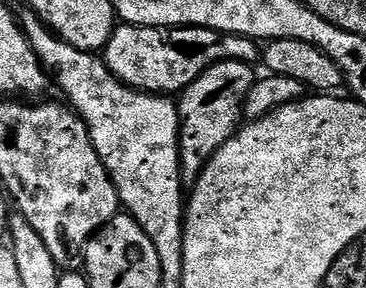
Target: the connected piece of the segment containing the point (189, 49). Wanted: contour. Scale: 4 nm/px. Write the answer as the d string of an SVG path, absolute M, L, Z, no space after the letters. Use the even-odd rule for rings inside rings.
M118 23L103 49L106 66L127 87L141 92L180 94L195 78L224 60L238 60L253 66L262 59L258 41L250 36L227 34L210 28L139 28ZM174 92L174 93L173 93Z

